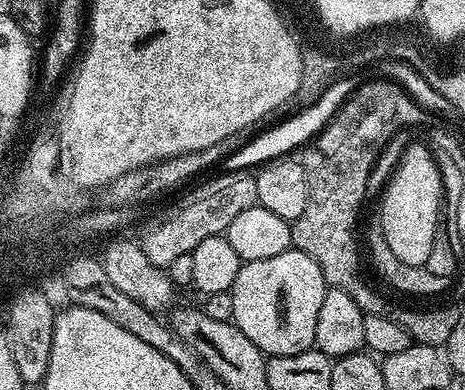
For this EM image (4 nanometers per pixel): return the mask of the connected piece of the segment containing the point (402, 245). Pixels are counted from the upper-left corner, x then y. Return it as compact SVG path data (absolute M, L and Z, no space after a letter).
M414 142L402 154L402 159L398 162L398 167L394 170L394 175L390 178L390 183L386 186L386 191L382 194L382 222L384 240L388 242L393 255L399 260L404 260L407 264L424 266L428 255L431 254L432 240L437 234L438 213L444 209L442 204L442 177L438 171L438 165L434 159L434 150L429 145L421 146Z

